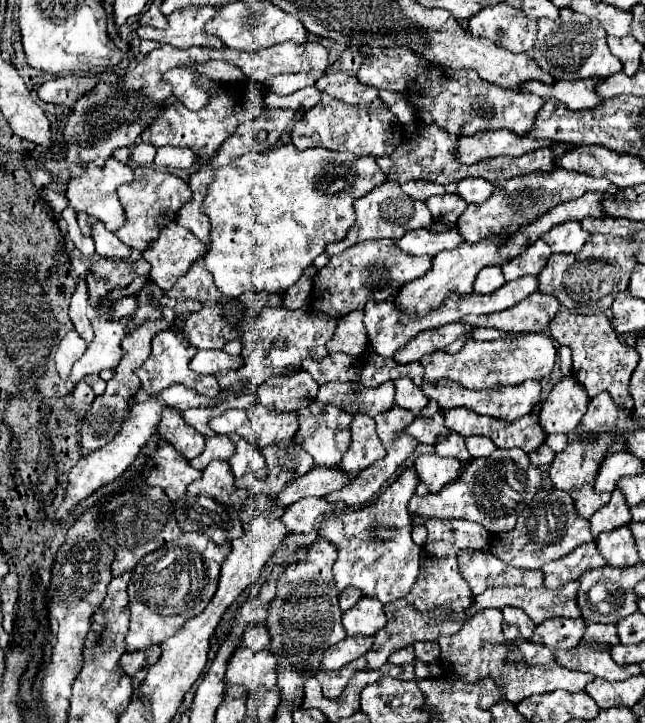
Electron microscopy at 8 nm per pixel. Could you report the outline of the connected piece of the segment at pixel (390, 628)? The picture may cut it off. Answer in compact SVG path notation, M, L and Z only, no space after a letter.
M413 515L413 519L423 519L427 527L427 539L421 547L421 575L417 575L417 583L413 583L413 591L405 595L405 599L397 599L397 603L385 605L387 625L377 631L373 637L373 647L369 653L361 655L353 663L347 663L339 671L329 671L317 675L323 695L329 699L337 699L349 677L363 669L377 669L387 663L387 657L407 645L413 645L415 641L435 641L441 635L453 635L461 629L461 623L467 619L461 615L461 611L471 603L471 591L461 579L457 569L457 551L459 549L487 549L491 535L481 527L479 523L463 521L463 519L425 519L425 515Z

